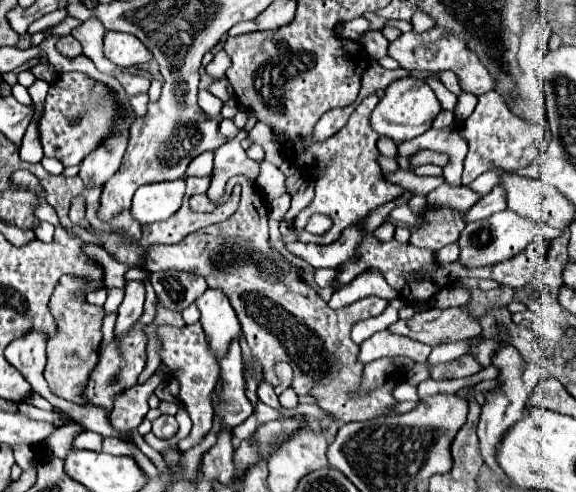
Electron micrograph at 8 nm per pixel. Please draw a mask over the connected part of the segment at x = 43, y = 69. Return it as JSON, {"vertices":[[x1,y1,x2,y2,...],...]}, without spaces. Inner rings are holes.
{"vertices":[[38,63,38,65,34,65,34,67,30,69,30,73,32,73,34,77,38,77,38,79,48,81,48,83,52,83,52,81,58,77,56,69,54,69,50,63]]}

